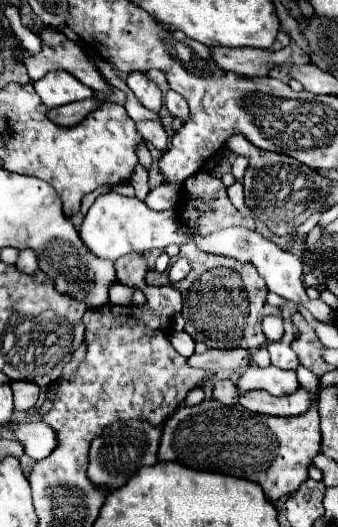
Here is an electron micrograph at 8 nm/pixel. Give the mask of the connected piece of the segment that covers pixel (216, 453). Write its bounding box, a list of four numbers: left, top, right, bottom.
[159,400,321,500]

